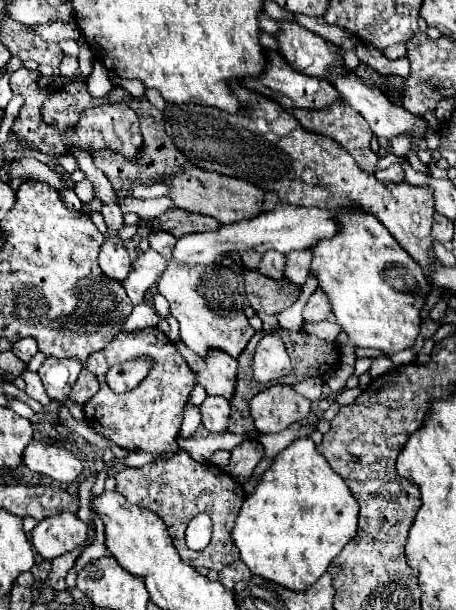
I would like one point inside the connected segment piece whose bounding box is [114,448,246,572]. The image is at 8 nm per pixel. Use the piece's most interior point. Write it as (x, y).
(176, 489)

